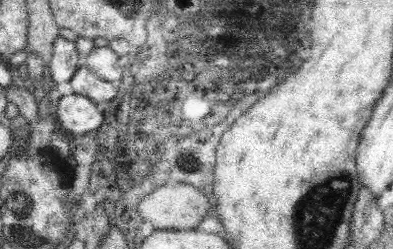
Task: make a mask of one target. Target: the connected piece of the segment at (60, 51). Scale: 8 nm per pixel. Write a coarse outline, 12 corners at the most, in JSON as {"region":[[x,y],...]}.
{"region":[[60,37],[50,70],[53,80],[72,82],[81,69],[76,41]]}

